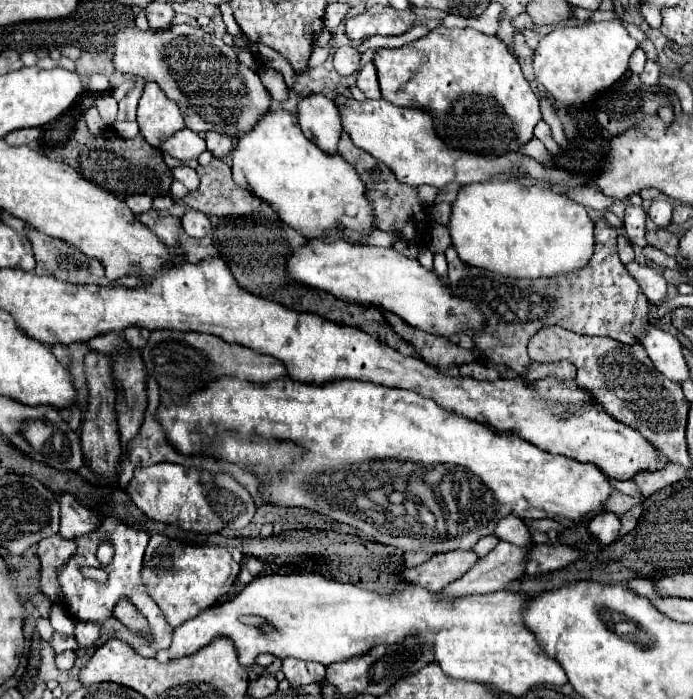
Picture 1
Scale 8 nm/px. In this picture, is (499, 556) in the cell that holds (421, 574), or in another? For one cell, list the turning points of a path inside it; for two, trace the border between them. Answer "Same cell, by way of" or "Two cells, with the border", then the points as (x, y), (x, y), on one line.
Two cells, with the border (437, 593), (446, 585), (467, 573), (479, 561), (479, 558)

